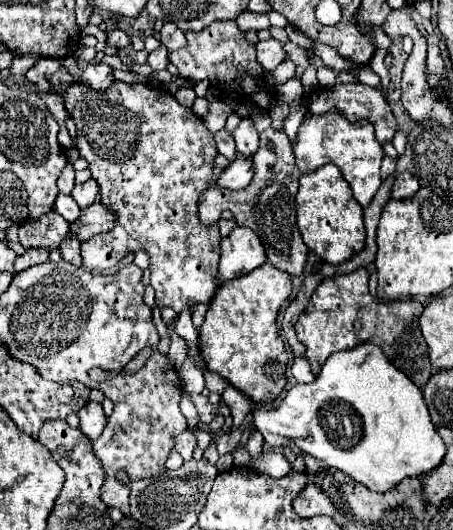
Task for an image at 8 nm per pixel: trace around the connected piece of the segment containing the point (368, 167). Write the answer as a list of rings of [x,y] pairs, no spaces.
[[[335,108],[325,114],[309,114],[301,122],[297,138],[291,142],[291,150],[295,154],[295,164],[299,166],[301,174],[313,172],[323,164],[339,166],[343,178],[349,182],[353,190],[355,200],[359,200],[361,206],[367,206],[381,186],[379,166],[383,158],[383,148],[369,120],[359,120],[353,124]]]

